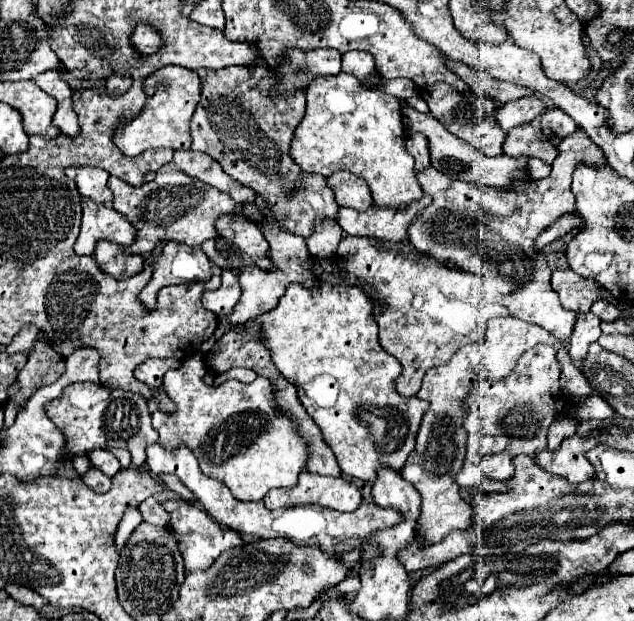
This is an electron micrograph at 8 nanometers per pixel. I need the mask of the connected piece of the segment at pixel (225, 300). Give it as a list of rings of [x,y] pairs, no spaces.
[[[223,269],[221,287],[217,291],[207,291],[203,295],[203,307],[213,311],[217,317],[225,317],[231,313],[239,297],[241,297],[241,285],[237,281],[237,273],[231,269]]]

